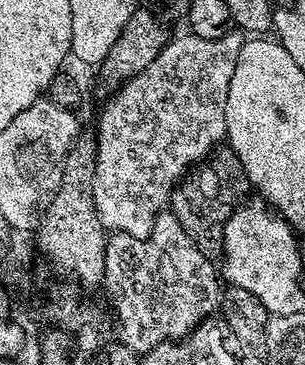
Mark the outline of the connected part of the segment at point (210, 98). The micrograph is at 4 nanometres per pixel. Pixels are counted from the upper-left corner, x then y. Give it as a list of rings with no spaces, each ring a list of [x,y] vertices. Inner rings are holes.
[[[236,29],[217,39],[183,34],[163,46],[146,63],[142,73],[132,76],[115,92],[116,100],[100,111],[94,132],[96,167],[92,170],[92,200],[100,223],[109,232],[139,239],[147,237],[156,218],[169,206],[173,191],[189,174],[188,167],[203,164],[225,142],[228,134],[226,97],[245,36]]]

